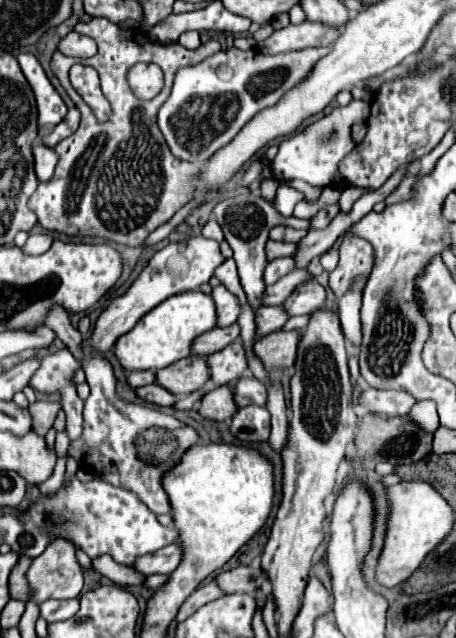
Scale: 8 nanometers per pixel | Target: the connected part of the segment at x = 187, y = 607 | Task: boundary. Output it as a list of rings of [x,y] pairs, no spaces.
[[[212,579],[212,581],[208,581],[206,585],[194,589],[194,593],[182,603],[182,607],[180,607],[178,615],[176,615],[178,621],[184,621],[184,619],[190,617],[196,609],[200,609],[202,605],[206,605],[206,603],[210,603],[210,601],[222,597],[222,595],[226,595],[226,593],[222,593],[222,589],[218,589],[218,581],[216,581],[216,579]]]

